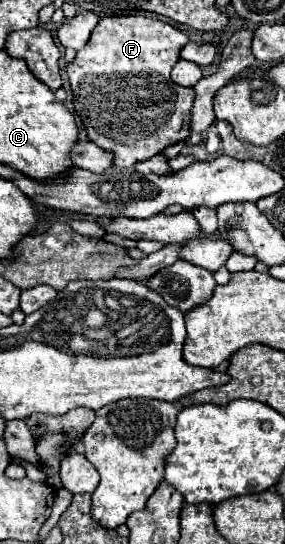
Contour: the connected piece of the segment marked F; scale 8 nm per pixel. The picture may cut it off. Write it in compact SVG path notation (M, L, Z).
M105 16L105 18L99 20L99 24L95 26L95 30L91 32L89 42L77 52L75 60L67 64L67 74L69 74L69 80L71 80L71 90L75 92L75 112L83 120L83 124L87 128L87 134L89 134L89 140L95 142L97 146L103 146L105 150L111 150L115 154L115 168L131 168L133 164L149 160L151 156L163 152L167 146L177 144L177 142L189 138L189 134L191 134L191 108L193 108L195 94L193 94L193 88L183 88L183 86L179 86L179 84L175 84L171 80L171 68L179 60L179 52L181 52L181 48L187 42L189 42L187 34L183 34L181 30L177 30L171 24L161 22L157 18L147 18L147 16Z

